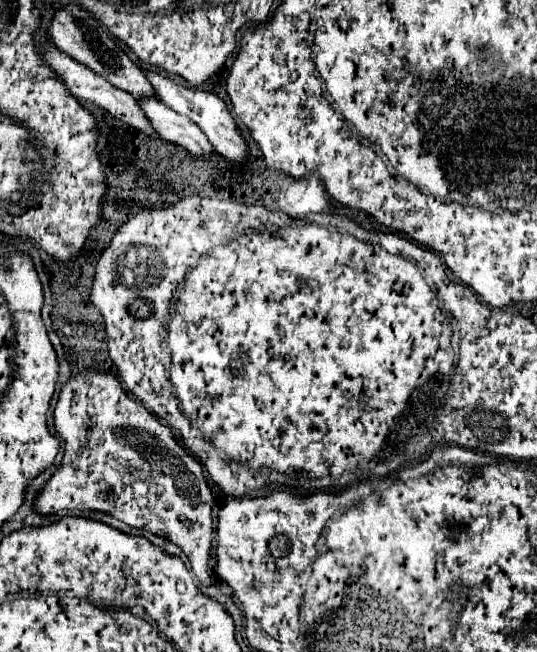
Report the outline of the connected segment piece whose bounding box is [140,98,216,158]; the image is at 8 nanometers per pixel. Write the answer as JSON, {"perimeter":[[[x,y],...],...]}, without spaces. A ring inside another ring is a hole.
{"perimeter":[[[148,98],[148,100],[140,100],[140,106],[146,112],[146,116],[150,118],[156,132],[162,138],[166,138],[168,142],[184,146],[194,156],[206,156],[208,158],[208,156],[216,154],[214,146],[208,142],[204,132],[198,126],[194,126],[186,116],[176,114],[164,102]]]}

